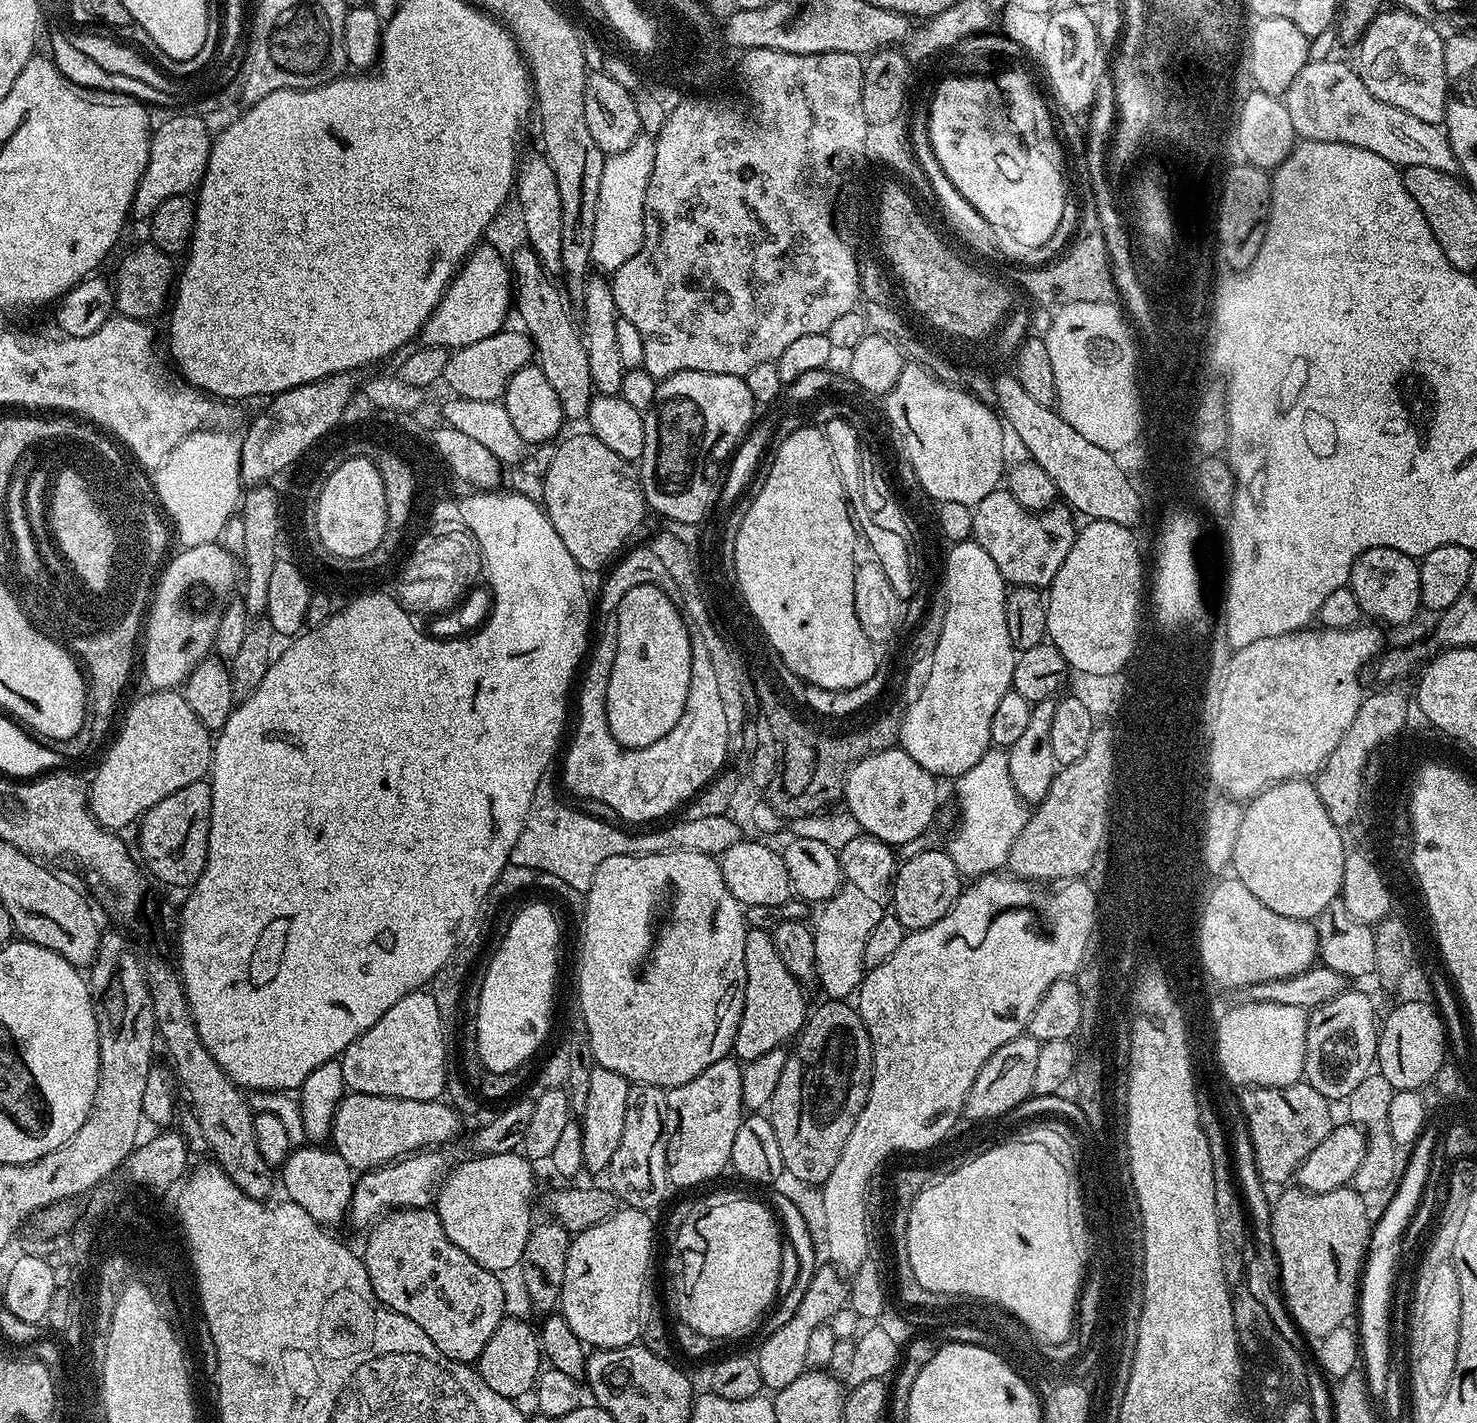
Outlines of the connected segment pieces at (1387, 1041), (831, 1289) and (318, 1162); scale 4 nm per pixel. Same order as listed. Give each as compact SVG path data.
M1408 1000L1405 1004L1398 1005L1385 1020L1383 1017L1379 1025L1376 1038L1378 1072L1386 1077L1397 1092L1414 1092L1424 1089L1435 1081L1438 1070L1446 1063L1444 1042L1446 1043L1445 1025L1437 1009L1431 1003L1428 1005L1420 1000Z
M817 1267L812 1281L806 1289L806 1294L799 1303L798 1310L791 1316L790 1322L783 1323L778 1330L760 1340L760 1349L754 1352L758 1366L758 1374L762 1374L764 1388L779 1390L790 1386L794 1378L798 1378L807 1369L806 1350L813 1331L832 1322L840 1311L845 1311L848 1304L848 1284L845 1277L835 1267Z
M328 1146L293 1147L283 1162L282 1171L284 1188L288 1191L287 1199L302 1206L302 1210L306 1210L314 1222L332 1226L346 1220L352 1206L354 1170L346 1166L342 1154Z

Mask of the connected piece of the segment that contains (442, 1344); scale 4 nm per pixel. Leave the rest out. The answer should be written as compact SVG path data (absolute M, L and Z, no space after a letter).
M431 1207L397 1208L386 1212L371 1225L368 1234L362 1259L370 1286L380 1303L422 1326L422 1330L426 1330L426 1338L430 1338L446 1358L466 1365L479 1360L482 1350L486 1350L486 1342L490 1342L494 1330L498 1330L506 1318L501 1277L478 1266L470 1254L458 1250L458 1246L446 1238L446 1230L442 1230L442 1222Z

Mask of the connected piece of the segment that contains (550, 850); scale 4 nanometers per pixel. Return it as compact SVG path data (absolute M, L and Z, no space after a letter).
M540 780L534 790L534 798L530 798L530 810L526 814L522 834L518 834L518 842L514 842L511 863L554 874L554 878L562 878L562 882L566 882L568 889L573 888L581 894L587 894L590 890L594 874L598 866L606 862L606 858L653 856L659 852L701 852L716 858L721 852L730 850L730 846L734 846L742 838L739 826L732 821L733 817L718 814L693 820L680 818L677 819L677 824L672 824L669 828L644 832L641 836L628 836L622 829L615 828L596 816L587 816L576 808L567 808L556 797L550 780Z

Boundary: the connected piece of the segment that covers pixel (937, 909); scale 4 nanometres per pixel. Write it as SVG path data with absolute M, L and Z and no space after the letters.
M928 846L923 852L914 854L914 858L904 860L897 867L890 893L890 908L905 930L934 926L938 918L951 910L961 891L962 877L958 866L954 866L954 858L950 858L943 847Z

